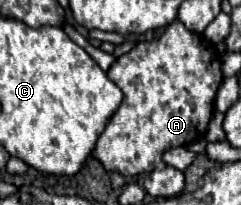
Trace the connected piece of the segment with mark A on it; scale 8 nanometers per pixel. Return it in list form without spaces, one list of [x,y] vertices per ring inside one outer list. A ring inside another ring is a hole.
[[[180,20],[168,24],[160,38],[138,42],[108,70],[108,78],[124,92],[124,100],[98,138],[94,158],[110,172],[136,176],[162,168],[164,150],[204,138],[212,102],[224,78],[220,64],[222,56],[216,46],[186,30]]]

